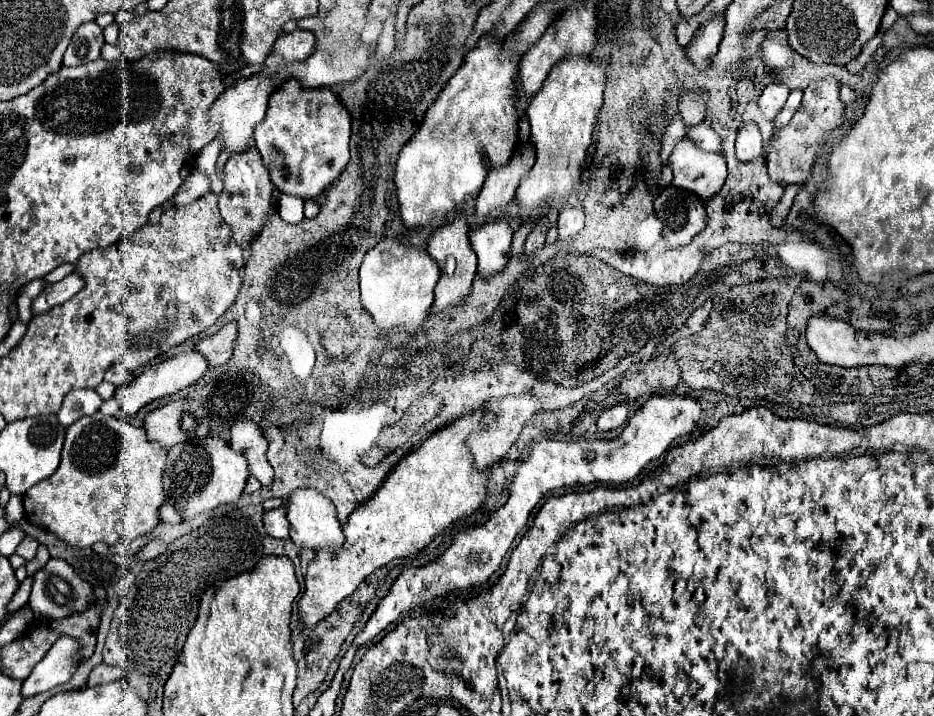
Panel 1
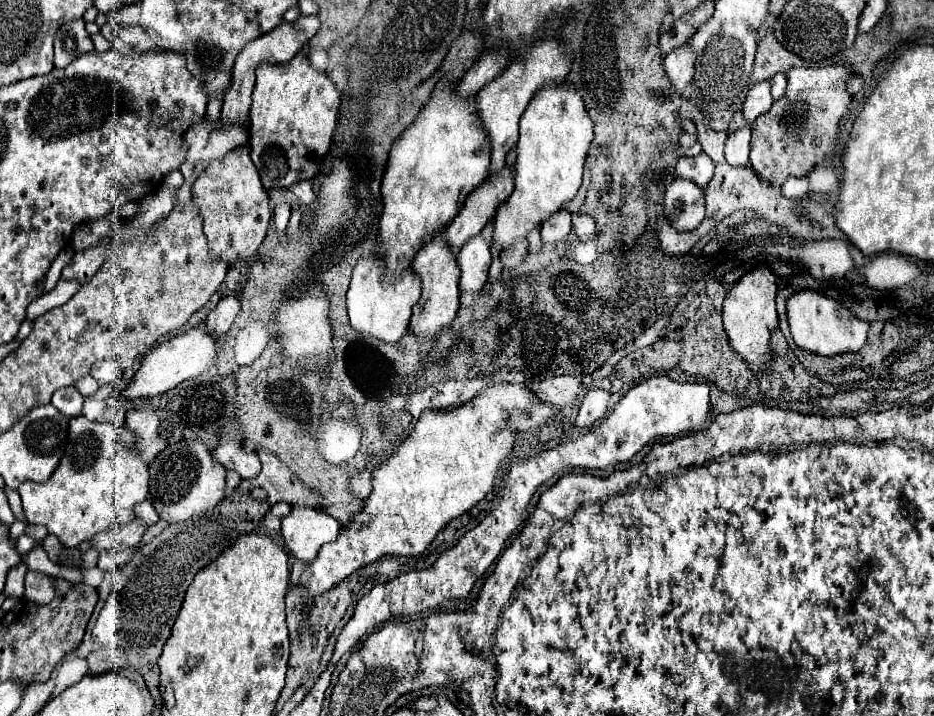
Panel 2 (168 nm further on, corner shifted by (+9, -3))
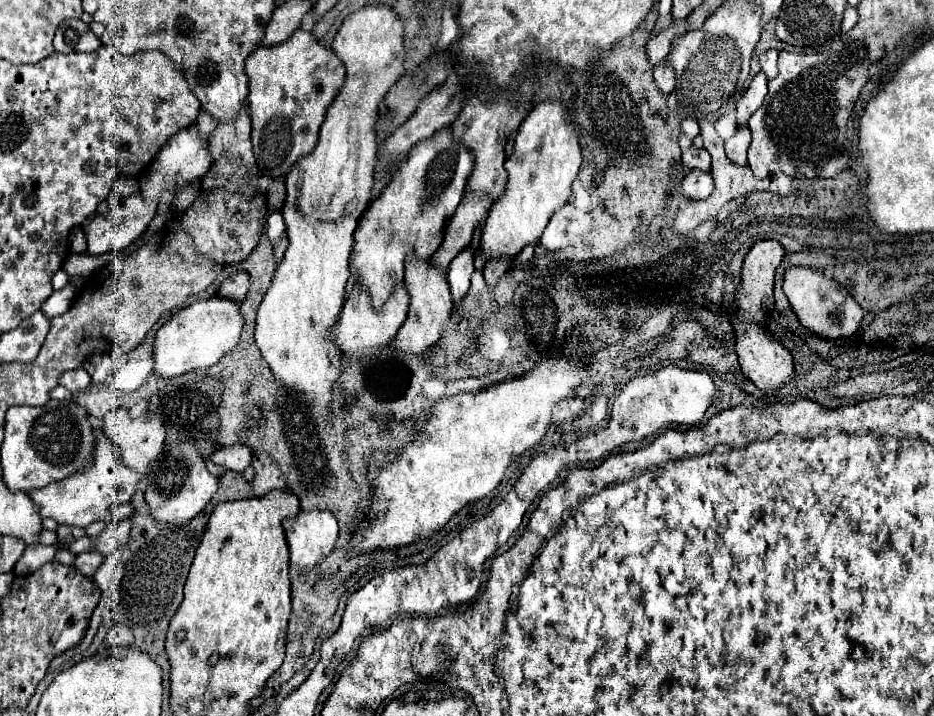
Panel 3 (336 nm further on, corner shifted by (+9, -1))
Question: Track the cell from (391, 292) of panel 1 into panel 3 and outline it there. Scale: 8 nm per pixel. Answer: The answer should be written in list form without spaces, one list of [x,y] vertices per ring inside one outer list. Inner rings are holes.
[[[403,283],[395,287],[395,293],[389,297],[389,301],[387,301],[387,305],[383,305],[383,309],[371,309],[371,299],[367,297],[367,293],[363,293],[361,287],[355,287],[351,291],[351,295],[347,297],[347,301],[337,317],[337,323],[331,327],[329,335],[345,357],[361,359],[361,357],[373,353],[377,347],[387,345],[391,341],[391,337],[395,337],[395,333],[399,331],[399,325],[403,325],[405,317],[407,317],[407,291],[403,289]]]

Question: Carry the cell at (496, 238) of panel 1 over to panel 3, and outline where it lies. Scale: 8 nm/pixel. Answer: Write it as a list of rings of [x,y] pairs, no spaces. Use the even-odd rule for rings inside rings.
[[[467,247],[467,249],[463,249],[463,253],[459,253],[459,257],[455,257],[455,261],[451,261],[449,271],[447,271],[447,281],[449,281],[453,303],[459,303],[467,295],[469,279],[471,279],[473,271],[475,271],[473,249]]]

